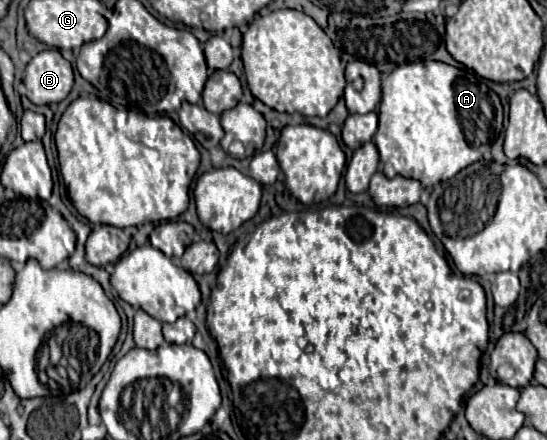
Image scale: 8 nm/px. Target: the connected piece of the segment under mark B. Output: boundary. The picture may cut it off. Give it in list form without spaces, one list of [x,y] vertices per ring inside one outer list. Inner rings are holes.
[[[44,50],[40,54],[36,54],[24,72],[24,86],[28,88],[26,96],[34,102],[34,104],[54,104],[54,102],[62,102],[74,84],[74,72],[68,60],[62,58],[62,54],[58,50]]]

